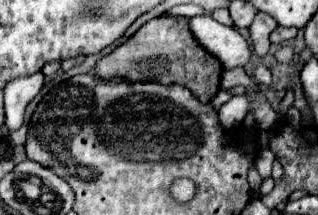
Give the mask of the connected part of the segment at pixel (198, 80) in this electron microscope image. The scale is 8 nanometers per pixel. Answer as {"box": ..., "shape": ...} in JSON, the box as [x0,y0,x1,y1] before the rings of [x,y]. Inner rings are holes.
{"box":[95,16,221,104],"shape":[[[159,16],[141,26],[125,44],[115,48],[111,54],[103,56],[95,72],[99,78],[129,78],[131,82],[159,82],[159,84],[179,84],[191,90],[191,94],[207,104],[219,92],[221,62],[209,54],[193,36],[189,28],[189,18],[185,16]]]}

